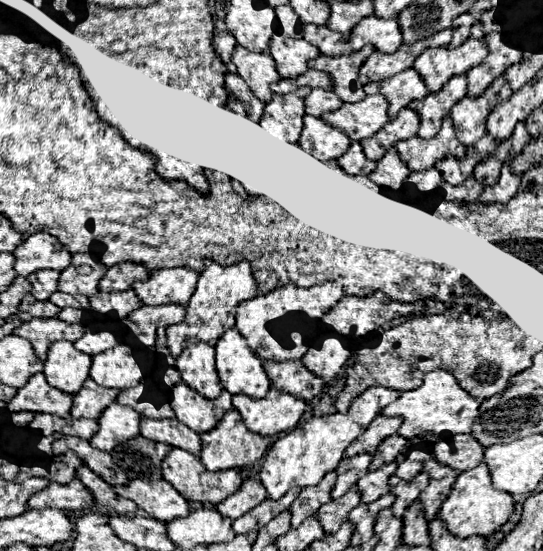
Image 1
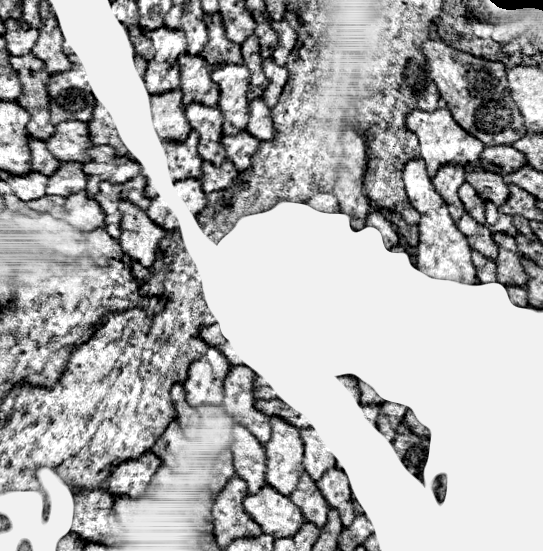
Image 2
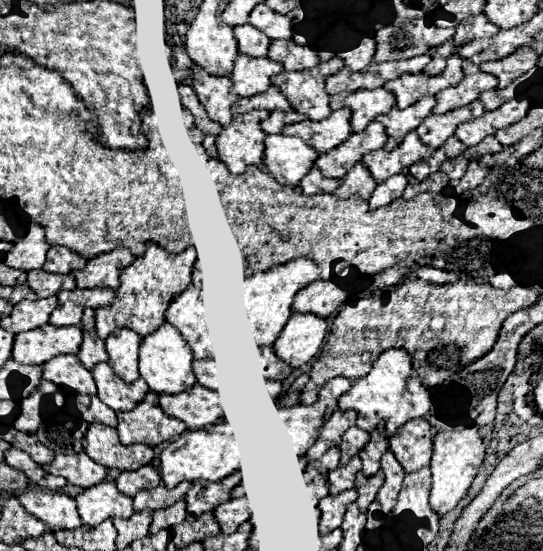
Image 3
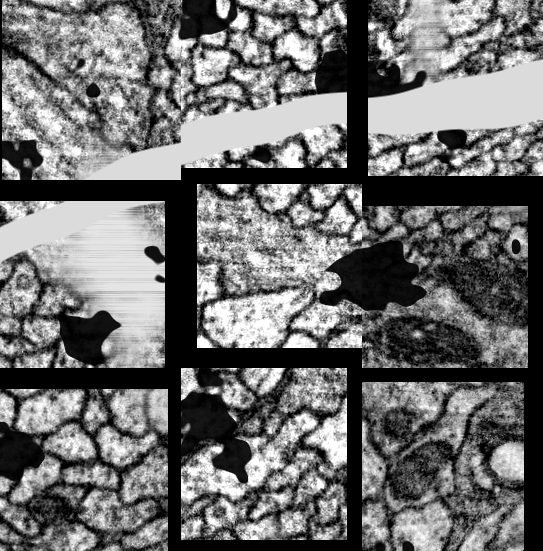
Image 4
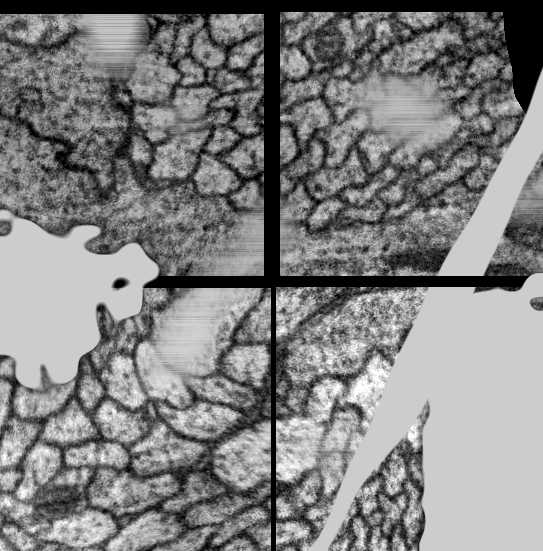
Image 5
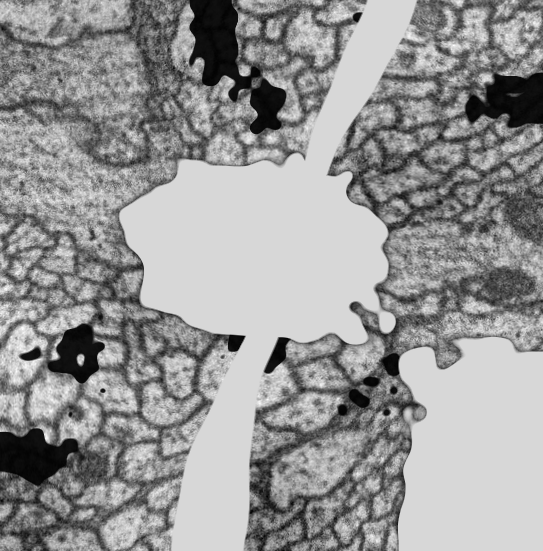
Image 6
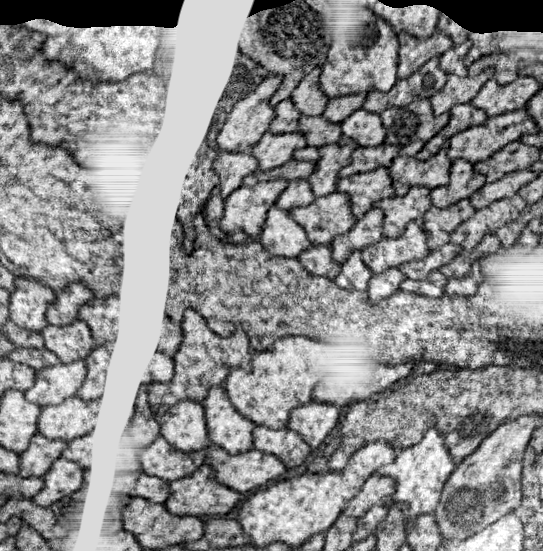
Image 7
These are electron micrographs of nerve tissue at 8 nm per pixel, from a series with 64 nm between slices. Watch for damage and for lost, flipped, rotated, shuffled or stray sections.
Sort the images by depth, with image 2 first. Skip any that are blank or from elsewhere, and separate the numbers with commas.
2, 7, 5, 1, 4, 3, 6

